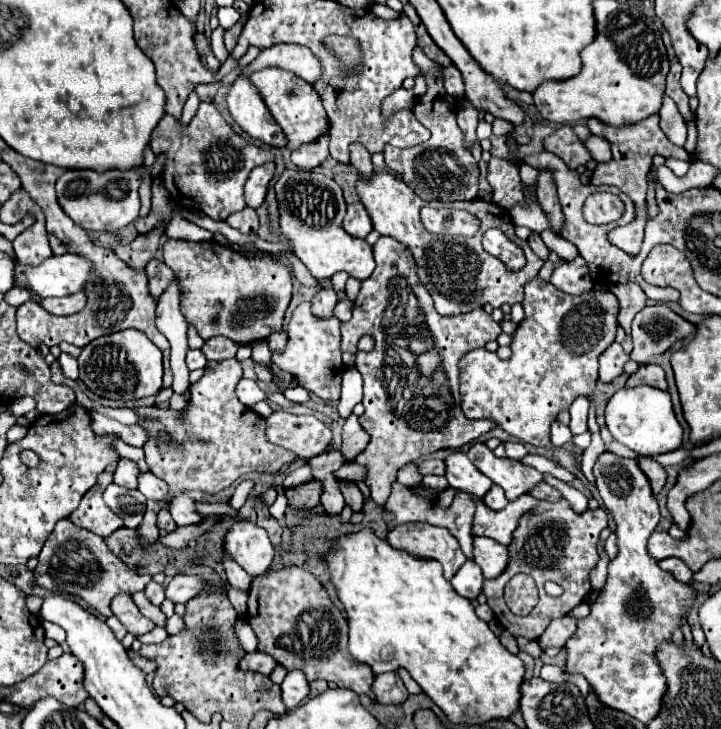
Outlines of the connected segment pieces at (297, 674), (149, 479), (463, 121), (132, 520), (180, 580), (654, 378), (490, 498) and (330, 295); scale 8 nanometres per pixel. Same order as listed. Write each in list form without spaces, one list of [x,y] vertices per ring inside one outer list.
[[[292,670],[282,682],[282,700],[288,710],[300,706],[308,696],[308,680],[302,670]]]
[[[140,472],[138,476],[138,490],[148,498],[148,500],[172,500],[166,494],[166,482],[158,480],[152,472]]]
[[[460,102],[458,104],[458,126],[464,134],[464,146],[470,150],[474,142],[478,142],[476,138],[476,124],[478,124],[478,110],[468,104],[468,102]]]
[[[114,482],[106,486],[104,502],[118,518],[122,518],[126,528],[136,528],[146,512],[146,498],[138,490],[128,490]]]
[[[174,576],[172,582],[164,586],[164,592],[166,592],[166,598],[170,598],[172,602],[186,604],[190,598],[194,598],[204,588],[210,588],[210,586],[198,576]]]
[[[644,364],[640,366],[626,382],[628,388],[638,386],[638,384],[648,384],[660,390],[666,390],[666,378],[664,378],[664,370],[658,364]]]
[[[494,484],[494,486],[486,492],[484,502],[486,502],[486,506],[492,508],[492,510],[502,510],[502,508],[506,506],[506,496],[504,496],[502,488],[500,488],[498,484]]]
[[[320,288],[316,292],[316,296],[312,298],[312,312],[316,316],[332,316],[332,308],[336,304],[336,296],[334,296],[334,290],[332,288]]]

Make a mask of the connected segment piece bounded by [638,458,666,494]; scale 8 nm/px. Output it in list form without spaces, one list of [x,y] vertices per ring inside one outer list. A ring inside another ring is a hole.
[[[638,458],[638,466],[640,470],[648,476],[650,480],[650,486],[652,486],[652,492],[658,494],[666,482],[666,472],[664,468],[654,460],[654,458]]]

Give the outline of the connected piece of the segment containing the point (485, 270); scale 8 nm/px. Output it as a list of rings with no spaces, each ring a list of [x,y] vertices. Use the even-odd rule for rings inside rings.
[[[372,172],[370,178],[360,178],[356,182],[356,190],[358,190],[360,202],[366,206],[368,214],[372,218],[374,230],[378,230],[384,236],[396,238],[398,242],[408,246],[408,250],[414,254],[420,280],[426,286],[426,290],[430,292],[430,296],[434,298],[434,306],[436,306],[438,314],[442,314],[442,316],[454,316],[454,314],[470,312],[470,310],[484,306],[484,304],[492,304],[492,308],[500,308],[502,304],[522,302],[524,284],[530,278],[534,278],[534,274],[538,274],[538,270],[544,264],[544,260],[540,260],[530,250],[526,240],[516,238],[514,224],[510,222],[508,210],[500,208],[494,202],[486,202],[482,198],[476,198],[472,202],[458,202],[458,208],[472,212],[482,222],[480,232],[476,236],[464,238],[464,236],[426,232],[422,222],[420,222],[418,212],[422,206],[432,206],[432,204],[424,202],[420,196],[416,196],[404,184],[404,180],[400,176],[394,176],[390,172]],[[490,228],[502,230],[506,236],[510,236],[510,240],[514,244],[518,244],[522,248],[522,252],[526,256],[524,268],[520,268],[518,272],[512,272],[506,268],[506,264],[502,264],[502,260],[498,260],[496,256],[488,254],[482,248],[482,242],[480,242],[482,232],[490,230]]]

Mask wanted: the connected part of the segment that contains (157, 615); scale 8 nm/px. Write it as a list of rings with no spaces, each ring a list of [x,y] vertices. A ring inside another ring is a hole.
[[[144,592],[134,594],[132,600],[136,602],[136,606],[140,608],[140,612],[142,612],[146,618],[150,618],[150,620],[156,622],[156,626],[162,626],[162,628],[166,626],[166,616],[162,614],[162,610],[160,610],[158,606],[154,606],[154,604],[144,596]]]

